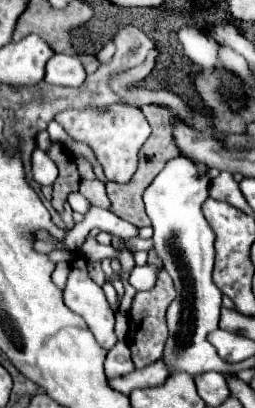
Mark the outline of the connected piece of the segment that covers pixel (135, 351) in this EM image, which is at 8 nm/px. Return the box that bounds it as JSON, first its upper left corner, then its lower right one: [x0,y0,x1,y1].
[128,270,174,368]

